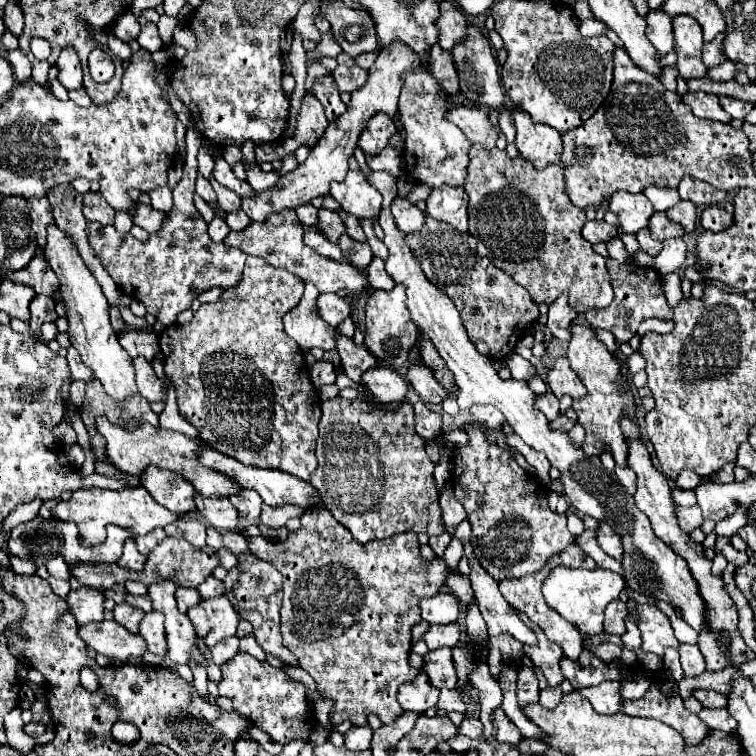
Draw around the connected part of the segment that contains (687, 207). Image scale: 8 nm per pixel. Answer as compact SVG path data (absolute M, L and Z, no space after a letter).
M682 200L678 202L674 208L666 210L666 214L674 220L674 222L680 222L688 232L694 232L696 230L696 206L688 200Z

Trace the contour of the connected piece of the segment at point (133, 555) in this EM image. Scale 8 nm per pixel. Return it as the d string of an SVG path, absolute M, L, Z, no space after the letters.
M128 540L124 546L124 554L118 560L120 568L130 568L130 570L142 570L142 564L146 562L146 556L142 556L134 544L134 540Z

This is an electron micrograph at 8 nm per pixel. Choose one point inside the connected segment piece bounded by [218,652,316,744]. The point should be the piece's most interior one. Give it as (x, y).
(263, 693)

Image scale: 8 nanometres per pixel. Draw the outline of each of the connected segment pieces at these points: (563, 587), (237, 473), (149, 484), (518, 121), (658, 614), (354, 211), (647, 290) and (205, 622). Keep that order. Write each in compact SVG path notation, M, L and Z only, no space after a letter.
M558 566L550 572L550 576L542 584L542 594L544 600L550 608L554 608L560 616L564 616L568 622L572 622L582 634L596 636L604 632L602 620L604 620L604 608L608 602L620 596L624 588L624 580L610 572L596 568L594 570L571 569L566 566Z
M206 452L206 456L202 456L202 464L210 464L210 468L218 468L218 472L226 472L228 476L234 476L234 480L238 480L238 484L242 484L242 488L252 488L256 490L262 500L268 506L282 506L282 504L298 504L302 508L310 508L312 506L312 496L318 494L314 492L312 484L298 480L296 476L286 476L284 472L274 472L274 470L262 470L262 468L254 468L254 466L246 466L238 460L232 460L230 456L224 456L220 452Z
M146 468L142 474L142 486L158 504L168 508L172 514L182 516L196 510L194 486L174 472Z
M522 110L510 112L514 112L514 124L518 130L516 148L520 150L522 158L530 160L538 170L546 168L548 164L560 164L562 136L548 124L534 124Z
M644 604L638 606L638 614L640 614L638 628L642 632L642 650L662 656L668 646L678 648L678 640L674 636L670 620L660 608Z
M350 158L350 170L346 180L330 186L330 196L340 202L346 214L358 218L376 218L382 206L380 192L368 182L356 158Z
M608 258L608 272L610 272L610 278L612 278L614 302L604 310L588 310L586 312L586 320L592 328L602 328L602 330L612 332L616 342L622 344L622 342L628 342L636 334L636 328L642 320L646 320L646 318L670 320L672 318L672 308L668 306L666 296L662 292L662 284L658 280L660 274L654 268L640 266L636 262L620 264L612 258Z
M216 596L208 600L202 598L198 604L188 608L186 616L194 624L196 634L202 636L210 648L224 638L234 636L240 620L226 596Z

